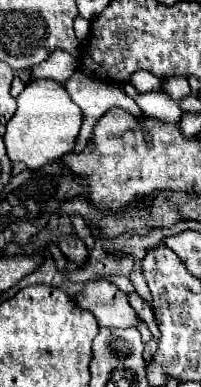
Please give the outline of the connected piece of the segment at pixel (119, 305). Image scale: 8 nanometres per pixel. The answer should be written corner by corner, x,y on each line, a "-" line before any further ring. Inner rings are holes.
107,280
87,282
73,296
73,302
77,308
93,312
99,326
105,328
129,328
139,322
135,310
127,302
127,294

